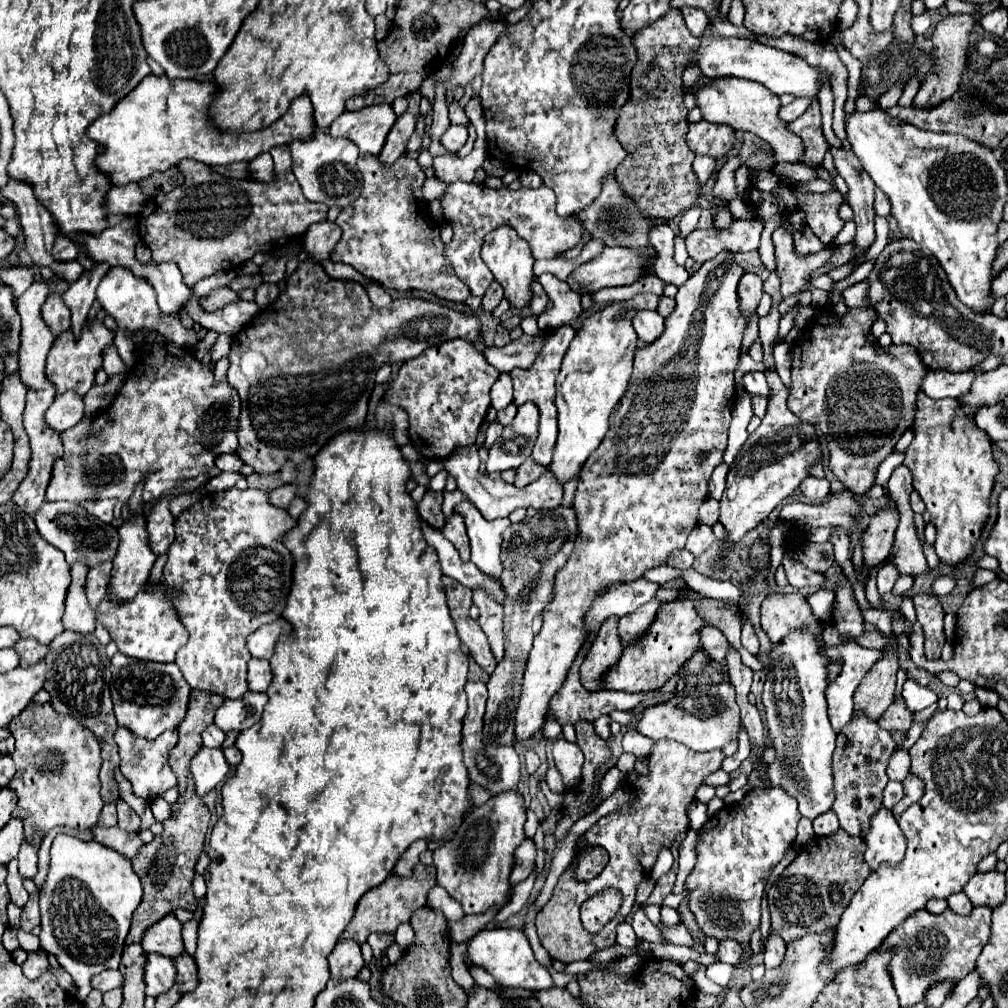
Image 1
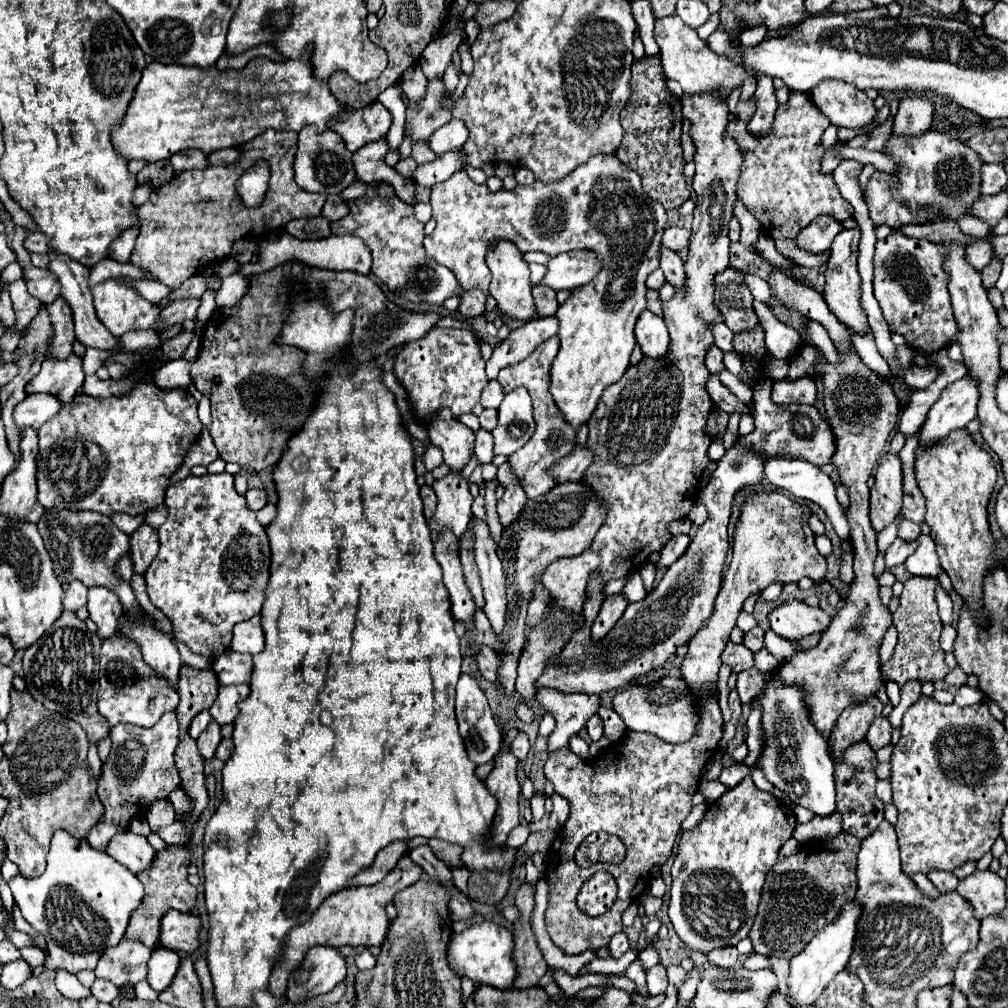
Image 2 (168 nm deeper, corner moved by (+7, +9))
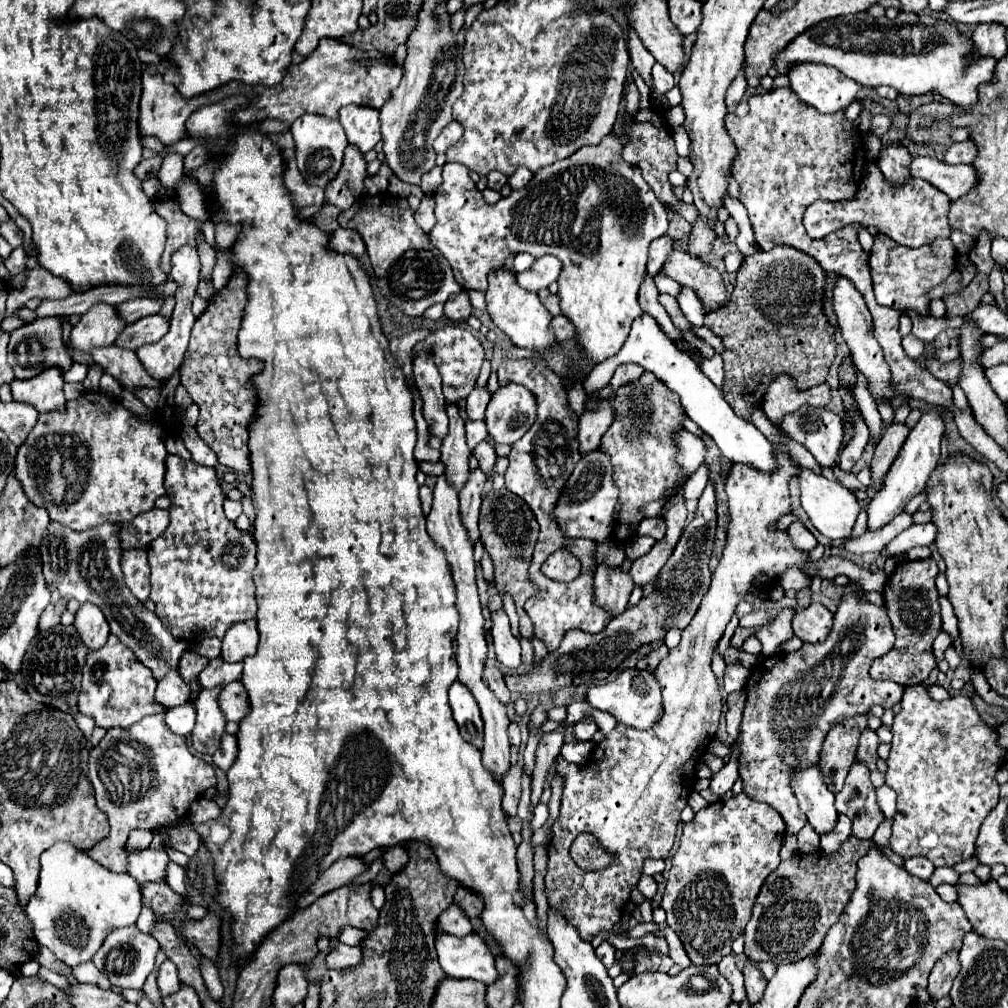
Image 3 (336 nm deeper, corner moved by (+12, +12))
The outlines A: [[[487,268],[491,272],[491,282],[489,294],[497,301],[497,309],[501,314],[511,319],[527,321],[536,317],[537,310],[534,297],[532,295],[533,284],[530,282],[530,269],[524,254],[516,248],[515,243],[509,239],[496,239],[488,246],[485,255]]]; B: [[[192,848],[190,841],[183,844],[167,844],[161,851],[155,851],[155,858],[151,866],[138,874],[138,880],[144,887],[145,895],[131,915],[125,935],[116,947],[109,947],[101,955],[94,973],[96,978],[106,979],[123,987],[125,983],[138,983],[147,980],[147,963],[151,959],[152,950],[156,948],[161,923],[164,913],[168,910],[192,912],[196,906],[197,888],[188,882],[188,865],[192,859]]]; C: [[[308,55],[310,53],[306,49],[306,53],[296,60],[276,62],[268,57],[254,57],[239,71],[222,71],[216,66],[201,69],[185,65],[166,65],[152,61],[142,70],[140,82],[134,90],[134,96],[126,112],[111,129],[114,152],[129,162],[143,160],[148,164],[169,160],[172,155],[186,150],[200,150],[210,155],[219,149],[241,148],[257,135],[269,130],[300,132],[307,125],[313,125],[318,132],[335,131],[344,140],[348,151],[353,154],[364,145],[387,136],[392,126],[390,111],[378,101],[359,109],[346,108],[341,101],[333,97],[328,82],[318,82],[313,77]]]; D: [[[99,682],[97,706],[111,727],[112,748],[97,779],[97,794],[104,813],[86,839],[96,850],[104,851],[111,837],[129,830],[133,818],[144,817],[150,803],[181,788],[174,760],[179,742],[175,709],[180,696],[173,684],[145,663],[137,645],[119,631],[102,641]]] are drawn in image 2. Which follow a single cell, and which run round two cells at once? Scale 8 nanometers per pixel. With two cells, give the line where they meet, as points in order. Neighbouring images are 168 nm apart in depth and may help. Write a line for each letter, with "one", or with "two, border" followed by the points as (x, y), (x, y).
A: one
B: two, border (123, 938), (138, 939), (151, 950)
C: two, border (346, 108), (335, 114), (326, 123), (327, 129)
D: two, border (174, 711), (167, 711), (148, 727), (118, 722), (111, 728)

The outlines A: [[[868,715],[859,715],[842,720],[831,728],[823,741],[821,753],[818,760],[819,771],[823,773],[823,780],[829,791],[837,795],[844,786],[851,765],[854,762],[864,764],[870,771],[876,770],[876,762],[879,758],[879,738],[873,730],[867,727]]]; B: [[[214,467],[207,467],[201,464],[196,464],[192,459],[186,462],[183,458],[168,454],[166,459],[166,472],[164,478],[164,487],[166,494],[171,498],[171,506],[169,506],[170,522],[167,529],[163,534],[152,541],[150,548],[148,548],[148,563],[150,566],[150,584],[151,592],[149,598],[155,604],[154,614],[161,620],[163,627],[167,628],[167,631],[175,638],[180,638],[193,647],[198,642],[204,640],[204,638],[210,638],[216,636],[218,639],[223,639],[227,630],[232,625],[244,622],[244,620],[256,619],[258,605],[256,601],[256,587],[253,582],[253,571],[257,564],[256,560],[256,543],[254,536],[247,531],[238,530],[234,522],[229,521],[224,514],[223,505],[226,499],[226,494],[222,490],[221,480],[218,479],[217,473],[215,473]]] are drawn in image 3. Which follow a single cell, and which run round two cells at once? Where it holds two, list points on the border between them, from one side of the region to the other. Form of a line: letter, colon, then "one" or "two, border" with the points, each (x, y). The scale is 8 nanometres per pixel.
A: two, border (867, 727), (857, 740), (855, 750), (856, 761)
B: one

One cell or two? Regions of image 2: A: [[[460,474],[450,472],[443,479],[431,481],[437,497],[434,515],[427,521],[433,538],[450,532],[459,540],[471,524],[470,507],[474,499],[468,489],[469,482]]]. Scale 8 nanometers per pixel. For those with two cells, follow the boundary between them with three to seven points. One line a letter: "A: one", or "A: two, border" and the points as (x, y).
A: one

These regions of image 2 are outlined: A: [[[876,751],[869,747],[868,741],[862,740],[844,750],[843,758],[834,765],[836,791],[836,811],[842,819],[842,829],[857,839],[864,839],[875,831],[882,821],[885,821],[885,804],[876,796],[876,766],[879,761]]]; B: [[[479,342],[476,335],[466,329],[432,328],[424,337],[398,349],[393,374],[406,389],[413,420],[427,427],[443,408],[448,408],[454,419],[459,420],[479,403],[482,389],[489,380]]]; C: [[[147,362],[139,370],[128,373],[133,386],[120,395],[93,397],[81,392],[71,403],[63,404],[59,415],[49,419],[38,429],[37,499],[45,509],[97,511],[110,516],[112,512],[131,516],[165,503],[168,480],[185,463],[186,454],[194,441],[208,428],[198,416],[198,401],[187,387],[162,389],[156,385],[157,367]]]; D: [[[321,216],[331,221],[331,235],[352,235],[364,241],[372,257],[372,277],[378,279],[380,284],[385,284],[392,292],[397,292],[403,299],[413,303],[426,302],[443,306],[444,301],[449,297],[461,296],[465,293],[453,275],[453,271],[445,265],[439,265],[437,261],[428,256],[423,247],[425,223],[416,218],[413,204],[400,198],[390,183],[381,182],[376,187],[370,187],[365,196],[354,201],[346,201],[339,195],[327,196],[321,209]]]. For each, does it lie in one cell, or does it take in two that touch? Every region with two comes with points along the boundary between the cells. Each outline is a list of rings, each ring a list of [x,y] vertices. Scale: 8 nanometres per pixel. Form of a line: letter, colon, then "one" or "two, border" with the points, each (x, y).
A: one
B: one
C: one
D: two, border (347, 201), (348, 212), (341, 218), (331, 222)

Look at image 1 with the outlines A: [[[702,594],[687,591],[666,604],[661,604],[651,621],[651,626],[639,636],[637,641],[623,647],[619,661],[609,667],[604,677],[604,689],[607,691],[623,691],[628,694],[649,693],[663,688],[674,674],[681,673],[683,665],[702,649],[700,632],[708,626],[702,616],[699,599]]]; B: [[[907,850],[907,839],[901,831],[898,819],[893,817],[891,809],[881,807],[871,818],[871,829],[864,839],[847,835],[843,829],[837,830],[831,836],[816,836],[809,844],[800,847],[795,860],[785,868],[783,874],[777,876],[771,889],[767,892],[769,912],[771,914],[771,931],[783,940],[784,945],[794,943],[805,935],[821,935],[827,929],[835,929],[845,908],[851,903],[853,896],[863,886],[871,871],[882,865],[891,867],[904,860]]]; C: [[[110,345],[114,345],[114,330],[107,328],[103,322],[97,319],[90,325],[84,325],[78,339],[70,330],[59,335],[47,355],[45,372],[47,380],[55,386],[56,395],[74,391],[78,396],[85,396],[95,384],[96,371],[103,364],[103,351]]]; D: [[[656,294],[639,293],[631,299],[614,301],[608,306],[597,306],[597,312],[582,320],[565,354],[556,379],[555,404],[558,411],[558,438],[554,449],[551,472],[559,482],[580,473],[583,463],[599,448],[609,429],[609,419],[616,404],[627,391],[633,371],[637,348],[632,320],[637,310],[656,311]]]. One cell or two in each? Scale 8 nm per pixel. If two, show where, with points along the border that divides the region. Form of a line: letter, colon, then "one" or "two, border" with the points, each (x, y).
A: one
B: two, border (864, 839), (865, 850), (863, 858), (871, 870)
C: one
D: one

